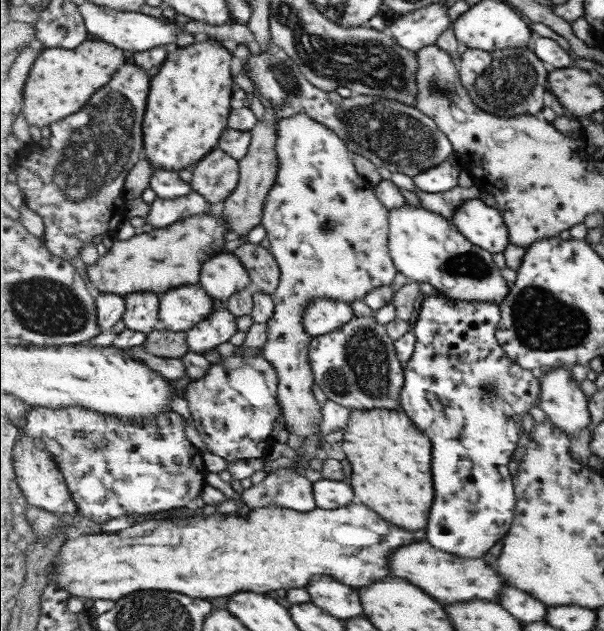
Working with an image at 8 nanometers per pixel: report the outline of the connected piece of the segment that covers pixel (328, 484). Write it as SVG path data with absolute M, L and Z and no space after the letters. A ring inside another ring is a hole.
M322 478L314 483L314 493L317 507L327 510L340 509L354 501L354 489L346 481L332 481Z

